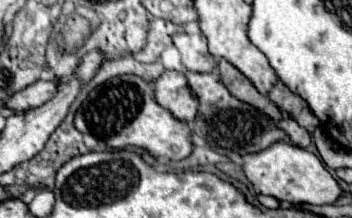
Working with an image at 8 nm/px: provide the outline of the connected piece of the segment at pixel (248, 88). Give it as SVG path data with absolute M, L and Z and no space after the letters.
M219 60L219 72L221 72L223 84L227 84L229 92L231 92L235 98L239 98L239 100L255 106L255 108L261 110L263 114L271 116L275 122L279 122L279 120L283 118L281 110L279 110L267 96L263 96L263 94L253 86L253 82L251 82L247 76L243 76L233 64L229 64L227 60Z

